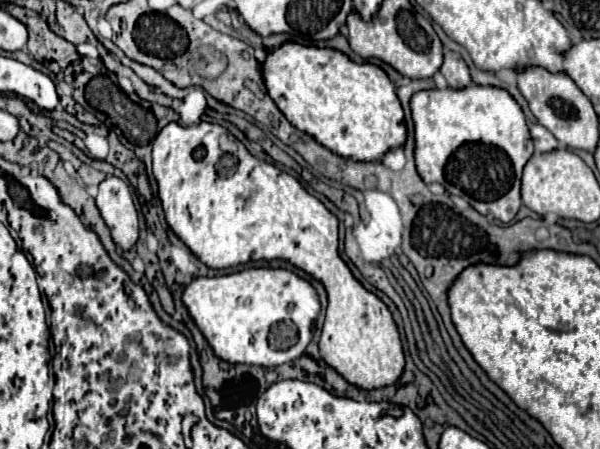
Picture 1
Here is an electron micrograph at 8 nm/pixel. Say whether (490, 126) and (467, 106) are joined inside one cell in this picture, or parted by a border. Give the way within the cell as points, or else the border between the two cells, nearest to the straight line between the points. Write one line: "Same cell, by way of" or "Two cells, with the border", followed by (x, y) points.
Same cell, by way of (477, 117)

